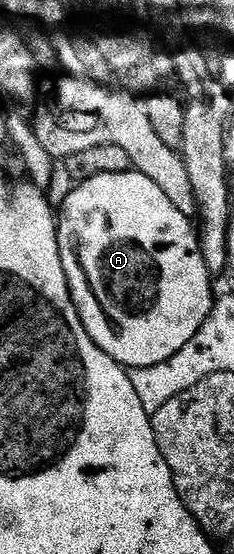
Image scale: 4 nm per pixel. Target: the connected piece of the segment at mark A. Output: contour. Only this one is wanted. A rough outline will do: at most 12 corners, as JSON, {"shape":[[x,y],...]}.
{"shape":[[146,175],[79,182],[56,234],[90,339],[129,370],[214,304],[193,222]]}

